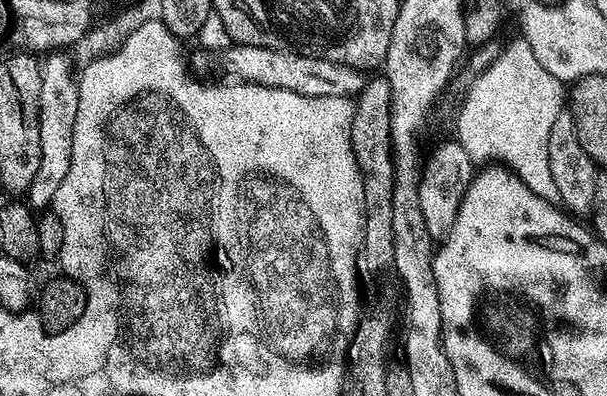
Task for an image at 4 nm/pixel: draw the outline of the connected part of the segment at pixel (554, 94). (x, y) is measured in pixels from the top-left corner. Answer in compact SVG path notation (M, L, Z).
M516 39L473 79L464 97L464 106L456 117L455 136L462 147L466 147L473 162L500 162L518 174L534 195L556 203L560 196L550 175L550 159L546 159L546 139L550 139L554 119L565 109L565 82L550 75L550 71L534 59L530 43Z

